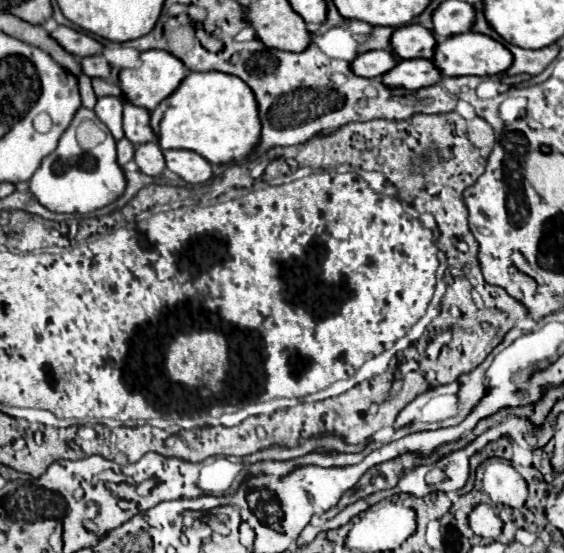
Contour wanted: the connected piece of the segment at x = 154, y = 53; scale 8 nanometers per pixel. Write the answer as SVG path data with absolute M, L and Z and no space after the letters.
M146 50L142 52L140 58L142 58L142 64L138 68L126 68L120 72L120 84L126 98L132 104L154 110L164 98L168 98L180 86L180 82L186 76L186 66L182 64L182 60L178 60L166 50Z

